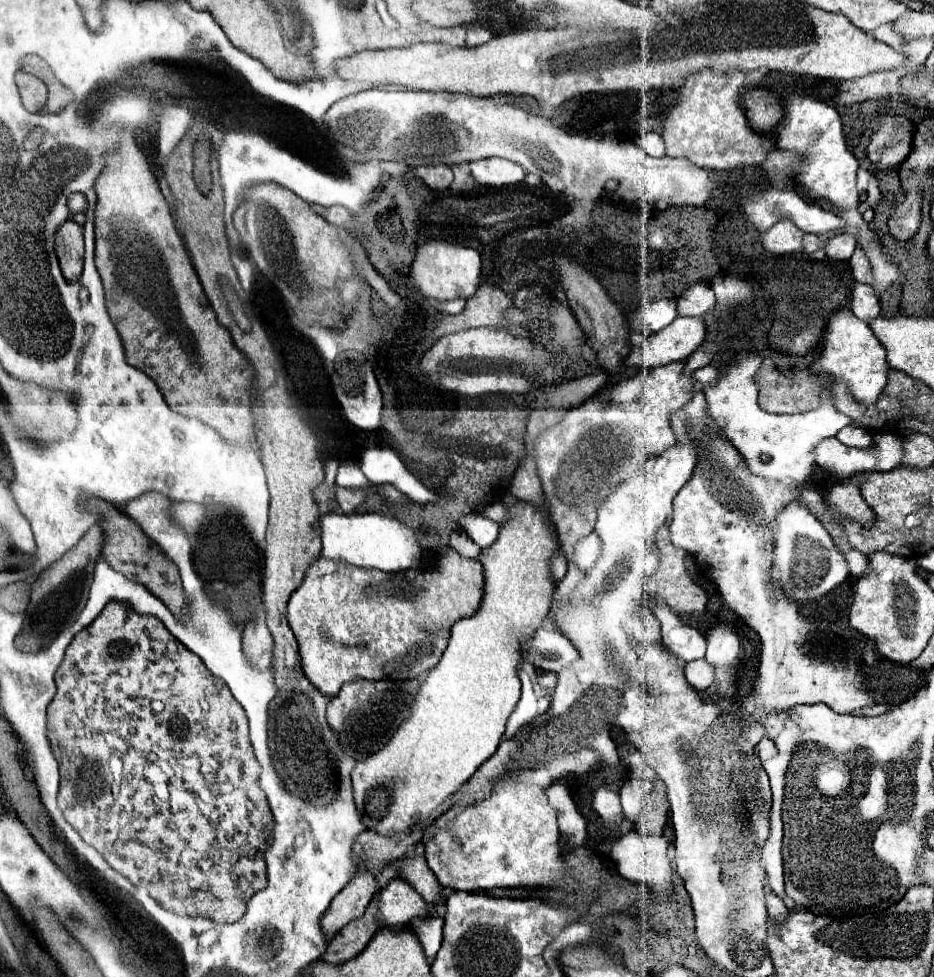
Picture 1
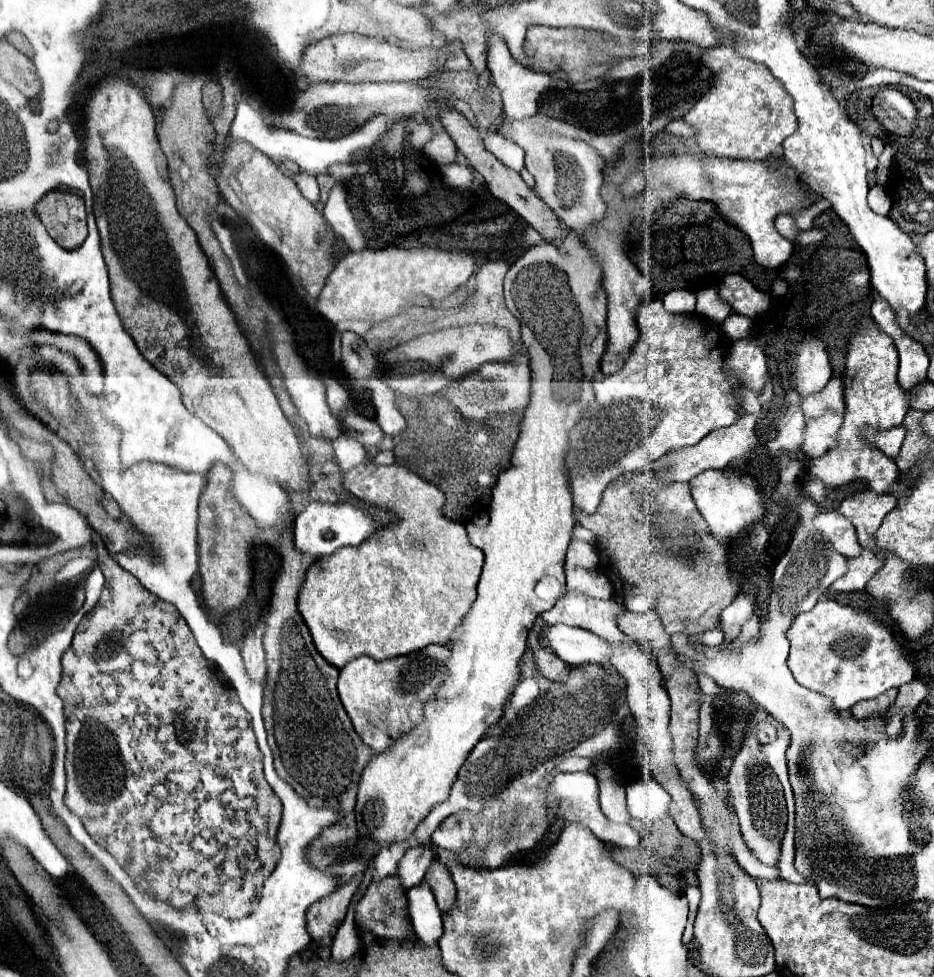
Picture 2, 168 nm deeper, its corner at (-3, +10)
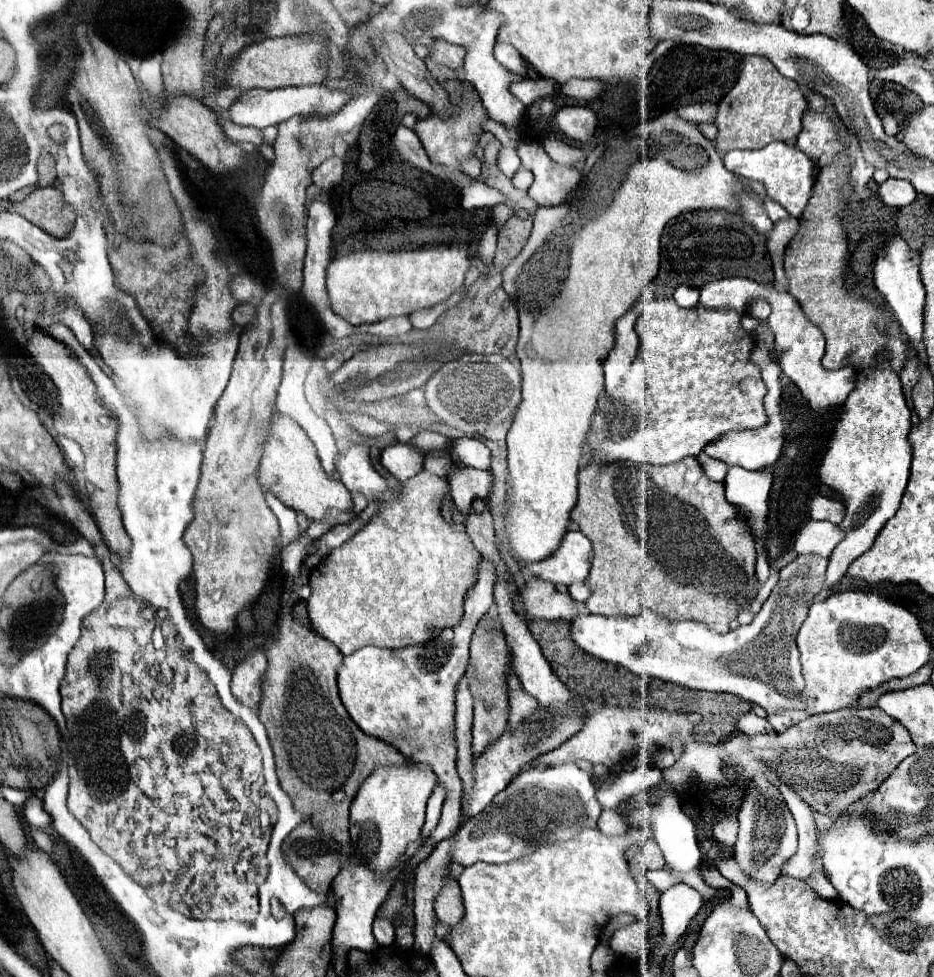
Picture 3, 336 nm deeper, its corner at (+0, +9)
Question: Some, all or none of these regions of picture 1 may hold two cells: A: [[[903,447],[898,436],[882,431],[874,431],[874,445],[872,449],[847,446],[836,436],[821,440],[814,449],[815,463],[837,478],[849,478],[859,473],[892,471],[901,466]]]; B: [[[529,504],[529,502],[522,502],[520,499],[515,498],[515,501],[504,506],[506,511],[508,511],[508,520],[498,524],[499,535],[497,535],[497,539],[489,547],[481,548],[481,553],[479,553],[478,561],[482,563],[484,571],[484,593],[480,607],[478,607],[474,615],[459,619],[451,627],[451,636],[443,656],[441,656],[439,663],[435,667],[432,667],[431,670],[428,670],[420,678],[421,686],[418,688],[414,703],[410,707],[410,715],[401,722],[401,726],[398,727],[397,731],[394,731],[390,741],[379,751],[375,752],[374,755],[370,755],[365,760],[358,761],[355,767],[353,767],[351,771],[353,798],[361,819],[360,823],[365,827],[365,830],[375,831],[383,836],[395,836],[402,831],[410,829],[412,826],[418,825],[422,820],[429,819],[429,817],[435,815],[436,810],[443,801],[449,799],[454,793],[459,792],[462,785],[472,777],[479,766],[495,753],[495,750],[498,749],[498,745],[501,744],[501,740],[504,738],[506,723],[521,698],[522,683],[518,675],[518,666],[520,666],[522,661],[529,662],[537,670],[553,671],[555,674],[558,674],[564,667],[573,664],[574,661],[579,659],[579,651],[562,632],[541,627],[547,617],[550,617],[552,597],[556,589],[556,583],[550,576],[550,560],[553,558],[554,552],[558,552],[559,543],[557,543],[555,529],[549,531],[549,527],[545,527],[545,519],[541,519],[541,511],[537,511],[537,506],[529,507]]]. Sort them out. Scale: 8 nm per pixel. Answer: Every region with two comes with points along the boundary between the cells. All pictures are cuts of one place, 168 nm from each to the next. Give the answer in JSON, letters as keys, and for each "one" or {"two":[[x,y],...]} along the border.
{"A":"one","B":{"two":[[541,627],[521,649],[521,658],[523,660]]}}

